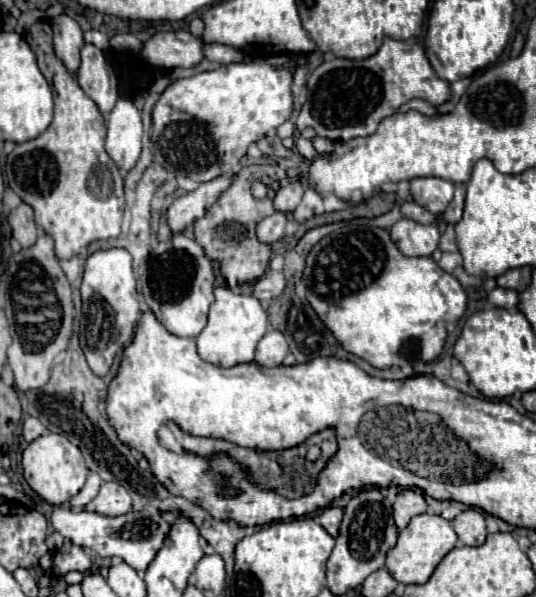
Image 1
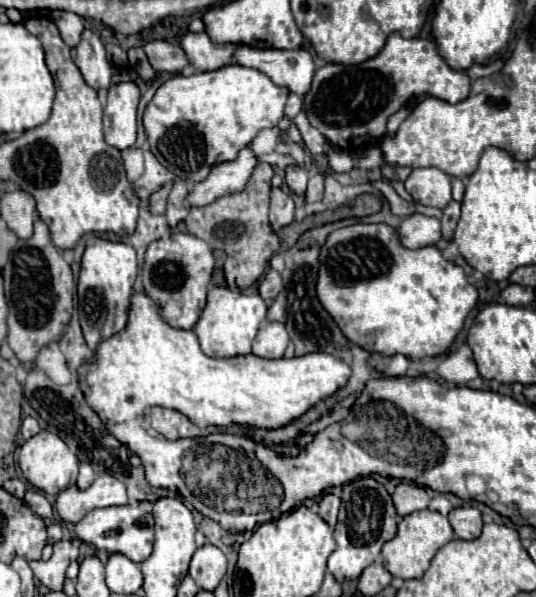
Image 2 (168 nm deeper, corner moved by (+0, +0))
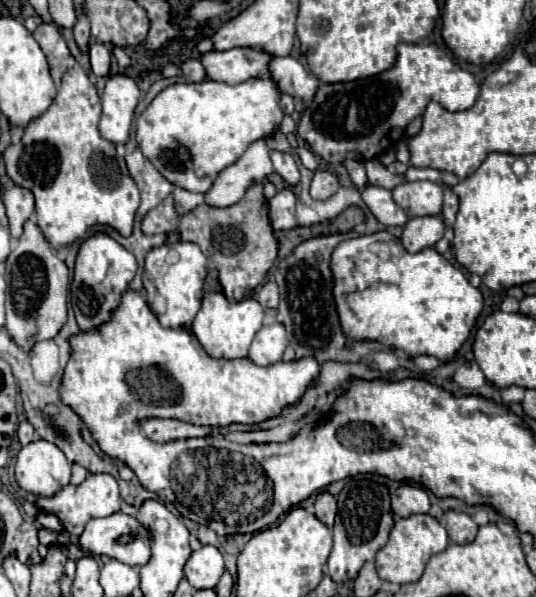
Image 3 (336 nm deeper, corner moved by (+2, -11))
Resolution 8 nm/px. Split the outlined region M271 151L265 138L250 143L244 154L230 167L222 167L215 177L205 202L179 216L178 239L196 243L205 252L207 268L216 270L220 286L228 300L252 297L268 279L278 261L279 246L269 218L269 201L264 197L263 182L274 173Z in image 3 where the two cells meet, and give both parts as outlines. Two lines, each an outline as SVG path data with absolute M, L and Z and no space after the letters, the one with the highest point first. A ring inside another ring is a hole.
M265 138L253 141L233 165L220 169L212 187L205 193L205 202L214 207L234 205L242 199L247 187L265 182L274 172Z
M263 182L247 187L242 199L229 207L214 207L206 202L179 216L178 239L196 243L205 252L207 268L216 270L220 286L228 300L252 297L268 279L278 261L279 246L269 218L269 201L264 197Z

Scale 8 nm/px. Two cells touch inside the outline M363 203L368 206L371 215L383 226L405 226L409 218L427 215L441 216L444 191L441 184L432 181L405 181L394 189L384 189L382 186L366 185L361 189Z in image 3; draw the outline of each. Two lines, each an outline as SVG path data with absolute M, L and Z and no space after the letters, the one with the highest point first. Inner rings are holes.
M405 181L391 189L392 199L408 218L427 215L441 216L444 191L441 184L432 181Z
M369 184L361 189L361 196L371 215L374 215L381 225L403 227L407 223L408 215L396 205L392 199L391 190Z

